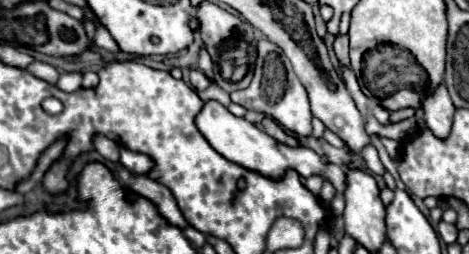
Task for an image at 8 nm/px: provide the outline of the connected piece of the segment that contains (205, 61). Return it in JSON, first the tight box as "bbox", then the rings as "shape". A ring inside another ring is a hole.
{"bbox":[198,47,214,78],"shape":[[[203,47],[200,51],[198,66],[208,78],[214,78],[213,62],[207,50]]]}

